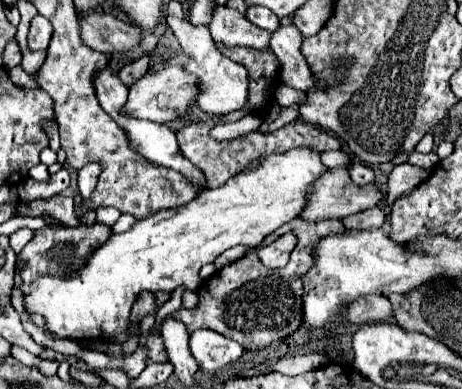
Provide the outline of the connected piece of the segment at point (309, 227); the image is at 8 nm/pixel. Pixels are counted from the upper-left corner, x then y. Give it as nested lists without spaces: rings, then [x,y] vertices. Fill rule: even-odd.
[[[303,218],[291,220],[281,226],[277,232],[269,234],[245,258],[221,268],[219,272],[213,274],[211,280],[201,284],[197,290],[199,292],[197,308],[193,308],[193,310],[181,308],[173,316],[177,320],[181,320],[189,328],[189,332],[193,332],[197,328],[211,328],[211,330],[239,342],[241,346],[245,346],[245,350],[255,348],[257,344],[269,344],[269,340],[277,340],[277,336],[293,334],[301,326],[301,294],[303,294],[301,276],[311,266],[313,244],[317,244],[317,240],[321,236],[335,234],[341,230],[345,230],[345,228],[343,228],[343,220],[339,220],[339,218],[327,218],[327,220],[315,220],[315,222],[307,222]],[[285,232],[293,232],[299,240],[295,250],[291,252],[287,266],[279,268],[279,270],[263,266],[256,251],[266,246],[267,243],[272,243],[275,238],[279,238]]]

